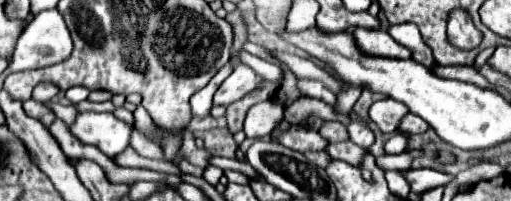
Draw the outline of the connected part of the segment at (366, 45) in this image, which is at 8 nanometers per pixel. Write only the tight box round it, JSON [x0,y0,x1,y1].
[353,28,412,59]

